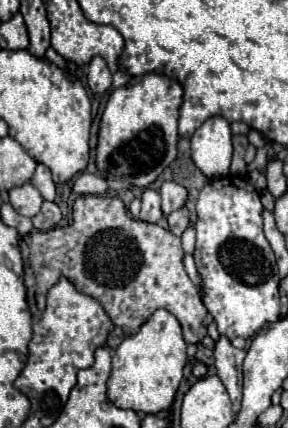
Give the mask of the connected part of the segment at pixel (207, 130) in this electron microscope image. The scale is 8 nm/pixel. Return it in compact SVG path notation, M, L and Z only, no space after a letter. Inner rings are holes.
M222 116L208 118L192 136L192 160L208 178L224 178L230 174L232 130Z

